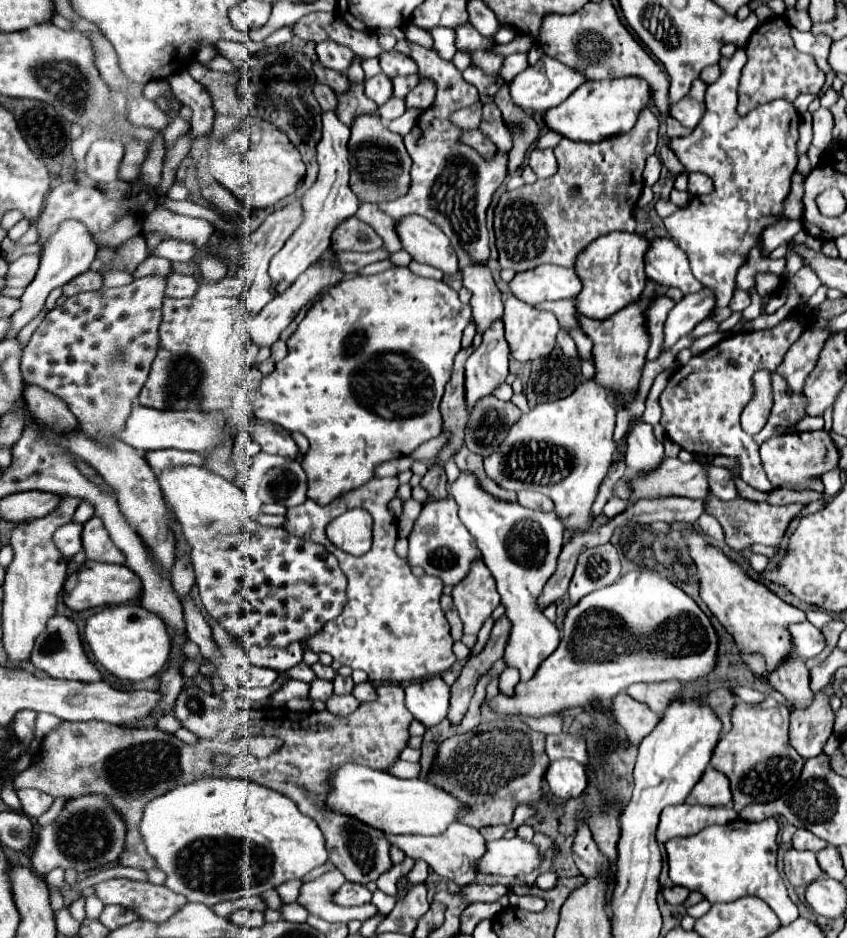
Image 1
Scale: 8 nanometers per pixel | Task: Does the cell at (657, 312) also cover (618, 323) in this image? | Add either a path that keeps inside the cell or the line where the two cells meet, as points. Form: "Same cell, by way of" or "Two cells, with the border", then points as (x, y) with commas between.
Two cells, with the border (646, 361), (645, 356), (646, 351), (649, 349), (650, 338), (646, 335), (646, 325), (643, 324), (643, 308), (647, 307), (647, 303), (649, 300)

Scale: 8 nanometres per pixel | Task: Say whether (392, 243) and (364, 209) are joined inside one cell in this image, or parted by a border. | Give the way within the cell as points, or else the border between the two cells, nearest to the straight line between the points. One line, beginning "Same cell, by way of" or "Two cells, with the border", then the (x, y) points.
Same cell, by way of (372, 219)

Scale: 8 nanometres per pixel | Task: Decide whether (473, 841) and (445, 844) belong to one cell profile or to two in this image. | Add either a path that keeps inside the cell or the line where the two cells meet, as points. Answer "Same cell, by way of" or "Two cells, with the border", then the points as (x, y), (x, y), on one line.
Same cell, by way of (460, 847)

